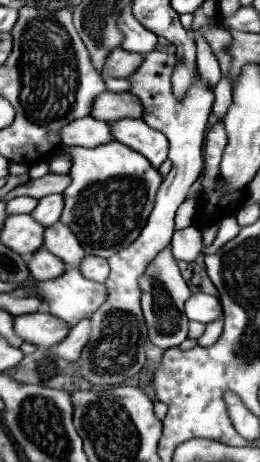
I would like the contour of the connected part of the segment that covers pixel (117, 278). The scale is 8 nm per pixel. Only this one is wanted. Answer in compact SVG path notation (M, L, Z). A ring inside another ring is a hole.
M154 50L144 56L142 66L136 70L134 76L128 78L132 82L130 92L142 100L144 122L150 128L160 130L170 142L168 158L172 160L172 170L164 178L164 182L156 194L154 210L148 218L148 224L140 232L140 236L128 248L124 248L118 254L114 254L112 258L108 258L110 268L112 268L112 272L106 280L108 298L92 316L92 336L90 336L88 344L84 346L82 356L78 360L80 374L96 386L120 386L130 376L138 374L146 362L144 344L148 340L148 334L146 334L146 324L144 324L144 316L140 310L138 278L144 274L146 266L154 260L154 256L170 244L172 234L174 234L174 214L176 214L178 206L186 200L190 186L198 180L198 176L202 172L202 144L204 144L206 122L208 122L212 104L214 104L214 88L204 84L200 74L196 72L192 88L188 88L186 96L182 100L178 100L172 94L172 72L180 62L182 62L182 58L178 54Z

